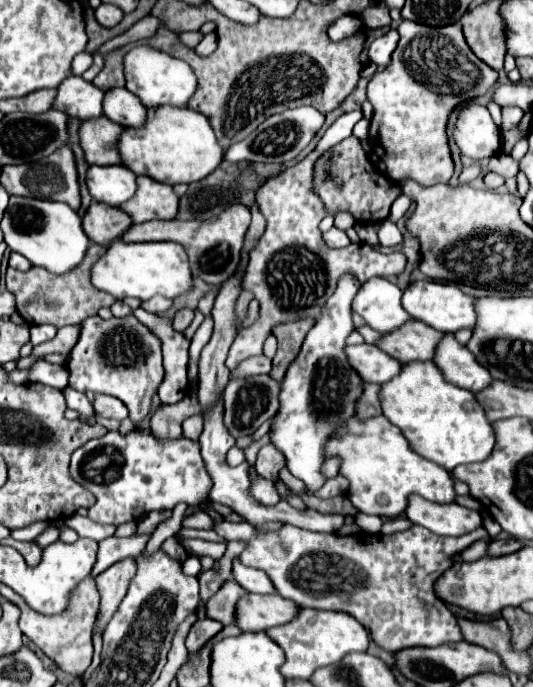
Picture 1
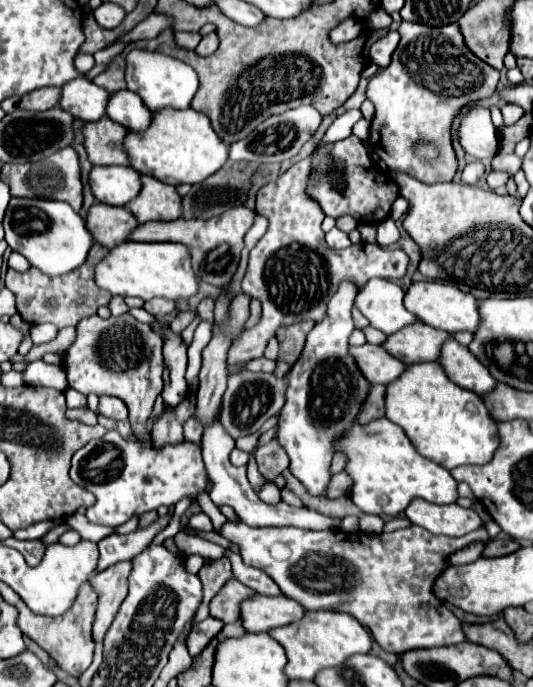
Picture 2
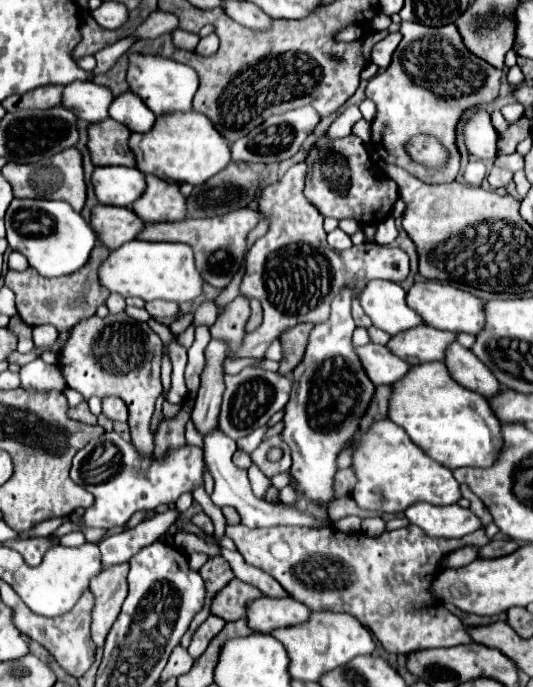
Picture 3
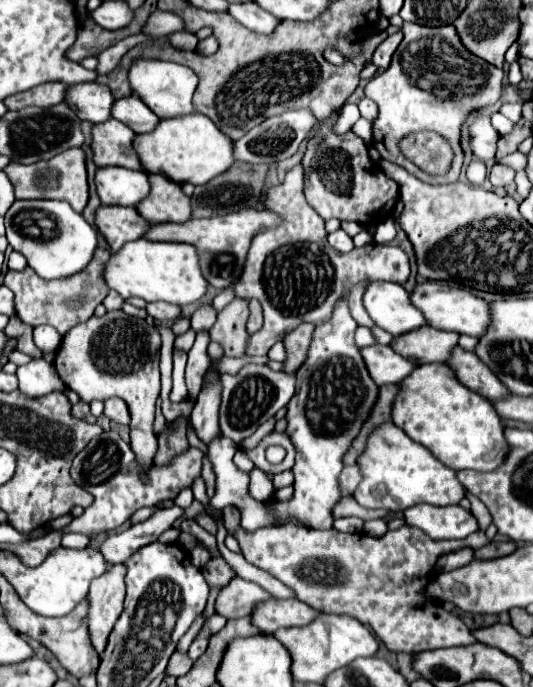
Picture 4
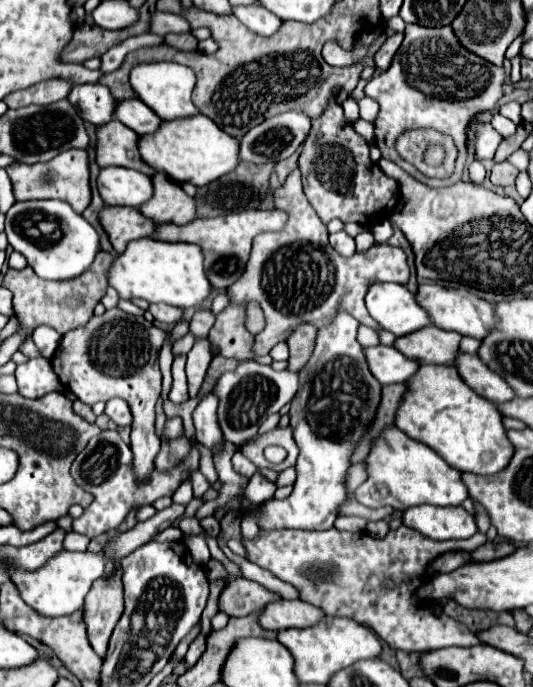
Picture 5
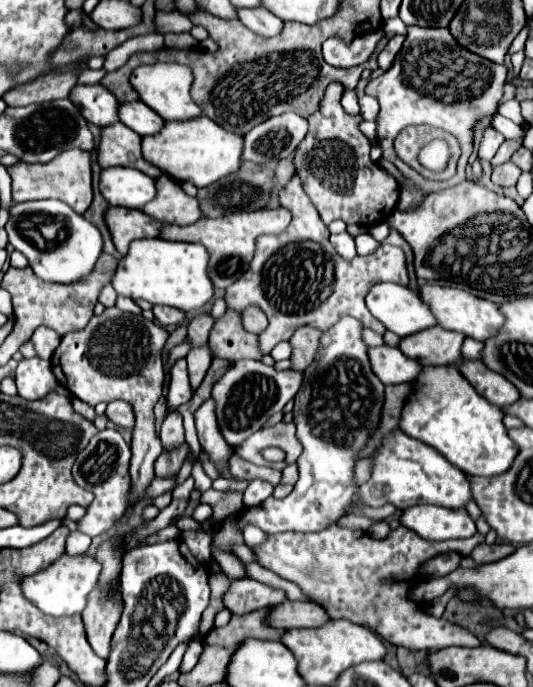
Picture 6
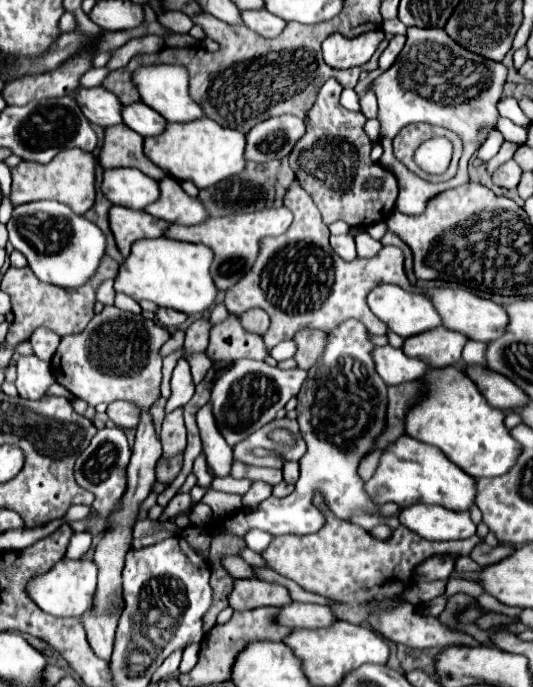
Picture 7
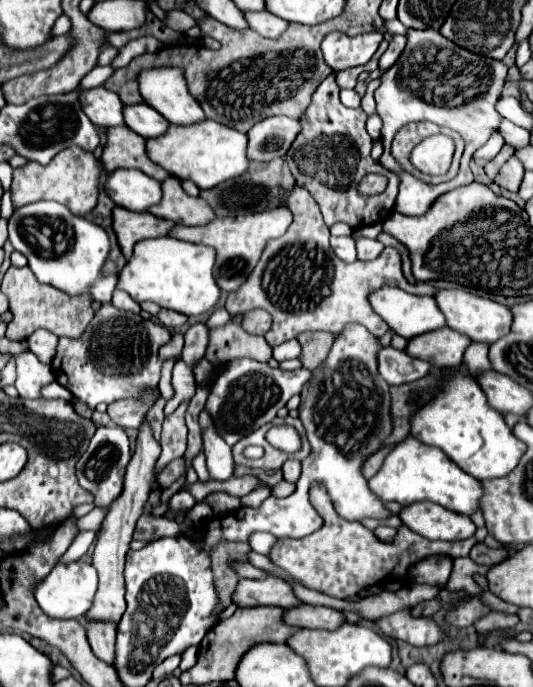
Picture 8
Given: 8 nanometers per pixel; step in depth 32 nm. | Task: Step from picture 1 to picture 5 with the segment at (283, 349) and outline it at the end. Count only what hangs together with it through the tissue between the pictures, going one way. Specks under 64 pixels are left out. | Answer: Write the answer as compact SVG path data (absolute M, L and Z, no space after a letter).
M302 324L292 332L292 336L288 338L288 346L290 346L288 370L298 372L300 368L304 368L304 364L308 364L314 342L316 342L316 328L312 324Z

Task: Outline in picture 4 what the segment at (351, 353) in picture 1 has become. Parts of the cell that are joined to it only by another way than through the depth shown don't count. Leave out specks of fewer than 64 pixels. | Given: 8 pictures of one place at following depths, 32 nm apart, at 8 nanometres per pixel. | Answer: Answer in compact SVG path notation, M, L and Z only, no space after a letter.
M374 344L360 350L364 356L364 362L368 366L370 376L376 380L378 386L384 384L398 384L404 378L410 376L410 372L416 368L414 362L404 360L398 352L394 352L390 346Z

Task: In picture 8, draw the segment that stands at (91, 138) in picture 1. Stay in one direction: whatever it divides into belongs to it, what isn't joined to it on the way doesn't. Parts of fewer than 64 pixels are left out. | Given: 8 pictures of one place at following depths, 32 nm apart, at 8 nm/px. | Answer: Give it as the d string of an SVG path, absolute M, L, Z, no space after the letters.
M128 126L108 128L108 144L102 152L102 164L108 172L118 168L136 168L158 182L164 182L170 176L164 168L148 158L146 140Z

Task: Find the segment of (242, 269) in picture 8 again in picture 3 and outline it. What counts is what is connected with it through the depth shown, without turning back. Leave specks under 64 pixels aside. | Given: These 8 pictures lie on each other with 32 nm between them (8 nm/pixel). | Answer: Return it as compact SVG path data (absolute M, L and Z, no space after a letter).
M240 208L232 210L220 218L202 218L202 220L182 220L182 222L158 222L148 224L144 232L140 232L140 240L148 242L184 242L192 246L196 256L196 266L202 274L202 278L212 284L214 288L226 288L230 284L230 278L240 270L244 254L248 250L248 234L258 226L258 222L270 222L270 216L264 216L258 210Z

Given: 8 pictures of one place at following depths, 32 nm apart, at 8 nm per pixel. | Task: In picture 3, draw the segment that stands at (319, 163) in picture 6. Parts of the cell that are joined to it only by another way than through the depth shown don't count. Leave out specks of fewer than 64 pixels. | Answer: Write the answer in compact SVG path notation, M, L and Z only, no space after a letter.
M350 134L344 138L330 138L330 136L320 136L312 146L306 156L308 164L308 180L304 194L310 204L318 208L318 212L324 218L352 218L360 226L376 226L384 218L390 216L390 210L394 202L398 200L398 186L394 180L386 178L386 174L380 172L380 168L370 160L368 150L364 150L364 142Z

